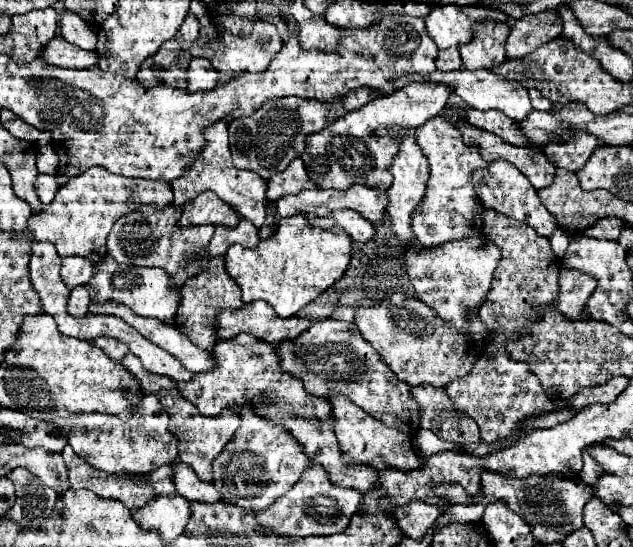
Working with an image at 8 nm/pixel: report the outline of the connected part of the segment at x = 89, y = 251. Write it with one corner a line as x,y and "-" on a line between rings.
88,168
86,172
70,178
66,186
60,186
46,210
42,214
34,214
28,220
28,230
38,242
52,242
60,256
104,256
106,238
118,218
134,212
138,204
166,206
170,202
172,188
166,182
130,180
118,174
110,174
106,168

